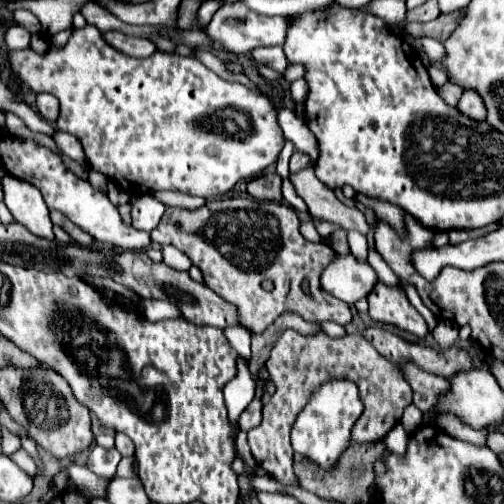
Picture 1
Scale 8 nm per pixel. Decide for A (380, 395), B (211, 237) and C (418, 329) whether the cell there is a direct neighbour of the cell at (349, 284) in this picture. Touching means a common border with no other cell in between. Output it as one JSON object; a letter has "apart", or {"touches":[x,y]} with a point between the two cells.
{"A":"apart","B":{"touches":[330,292]},"C":{"touches":[372,289]}}

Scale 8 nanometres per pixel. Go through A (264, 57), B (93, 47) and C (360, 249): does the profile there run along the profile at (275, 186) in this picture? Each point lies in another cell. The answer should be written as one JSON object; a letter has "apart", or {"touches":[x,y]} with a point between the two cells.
{"A":"apart","B":{"touches":[257,175]},"C":"apart"}

